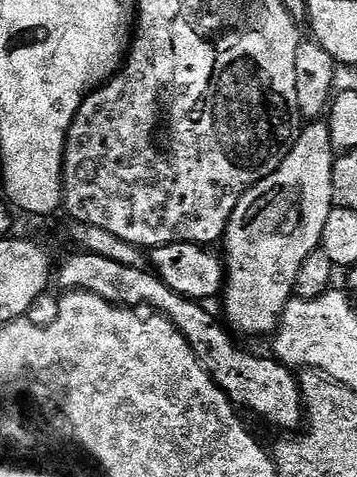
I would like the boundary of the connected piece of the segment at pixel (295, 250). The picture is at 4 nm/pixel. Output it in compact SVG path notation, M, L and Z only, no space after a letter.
M307 122L305 126L299 130L297 139L295 139L293 145L288 148L284 161L280 166L278 166L271 175L264 177L264 181L260 181L252 189L248 189L248 193L244 193L244 197L240 197L240 201L232 213L230 222L226 225L226 234L224 236L224 244L226 243L226 251L224 250L224 296L226 295L227 319L225 319L225 322L229 324L235 332L243 331L246 335L266 335L266 337L270 337L278 330L278 322L282 319L284 309L288 306L290 300L295 298L294 286L296 285L296 277L300 273L300 269L309 255L319 250L322 234L324 233L324 225L328 225L328 213L335 206L334 190L332 189L332 169L334 168L335 158L336 152L332 145L329 122Z

